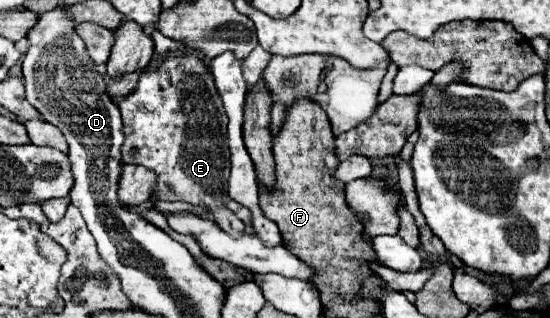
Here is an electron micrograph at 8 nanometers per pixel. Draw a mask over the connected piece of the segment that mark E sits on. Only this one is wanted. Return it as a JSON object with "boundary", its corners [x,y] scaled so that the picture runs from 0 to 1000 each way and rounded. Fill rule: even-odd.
{"boundary":[[[307,167],[296,198],[285,211],[285,217],[267,217],[264,236],[256,236],[253,248],[253,267],[249,267],[249,286],[242,299],[235,299],[231,311],[224,311],[216,324],[216,343],[220,343],[220,368],[224,368],[224,418],[227,418],[227,450],[220,462],[220,481],[224,481],[224,513],[253,513],[275,538],[285,544],[285,594],[282,594],[282,619],[289,626],[300,626],[300,632],[340,632],[347,645],[362,645],[362,651],[373,651],[387,670],[391,682],[391,701],[420,745],[438,745],[445,739],[449,714],[438,689],[431,689],[431,676],[424,664],[416,664],[413,651],[405,651],[405,626],[413,619],[413,563],[416,563],[416,525],[420,525],[420,506],[416,506],[416,456],[413,456],[413,362],[409,362],[409,343],[405,343],[405,324],[402,324],[402,305],[395,299],[395,274],[387,261],[387,242],[380,230],[380,217],[373,211],[373,198],[358,179],[358,173],[318,173],[318,167]]]}

